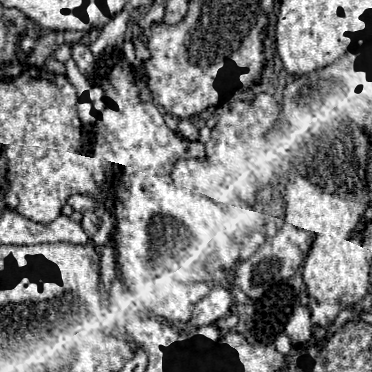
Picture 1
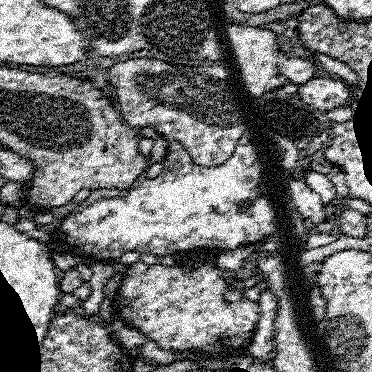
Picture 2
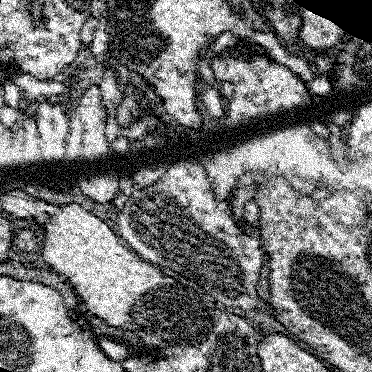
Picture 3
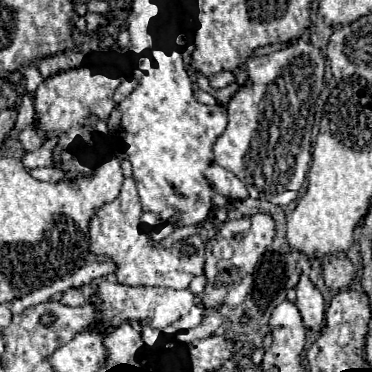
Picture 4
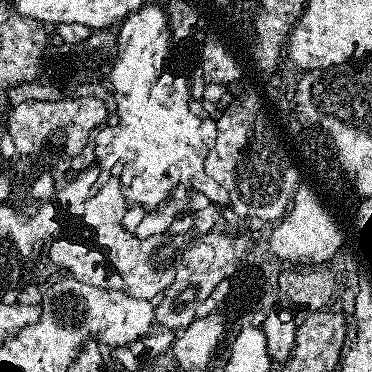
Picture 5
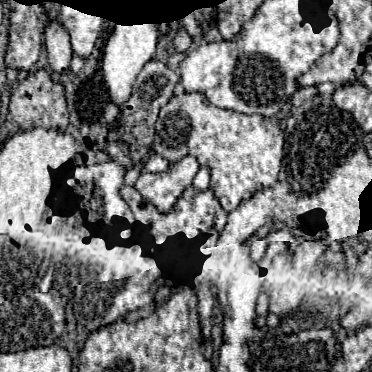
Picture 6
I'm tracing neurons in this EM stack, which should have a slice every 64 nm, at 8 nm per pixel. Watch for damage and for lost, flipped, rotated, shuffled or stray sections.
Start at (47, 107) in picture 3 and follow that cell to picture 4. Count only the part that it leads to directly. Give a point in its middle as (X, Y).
(161, 307)

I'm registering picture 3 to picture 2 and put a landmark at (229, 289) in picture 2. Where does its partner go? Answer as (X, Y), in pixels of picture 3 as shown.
(222, 101)

